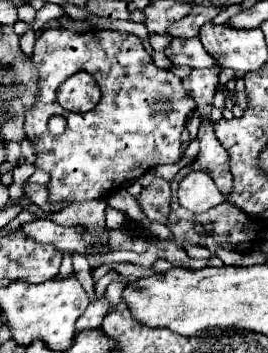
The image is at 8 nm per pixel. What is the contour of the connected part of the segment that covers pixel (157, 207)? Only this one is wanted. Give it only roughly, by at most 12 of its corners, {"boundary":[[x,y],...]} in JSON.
{"boundary":[[155,177],[139,193],[149,223],[167,225],[171,185]]}

